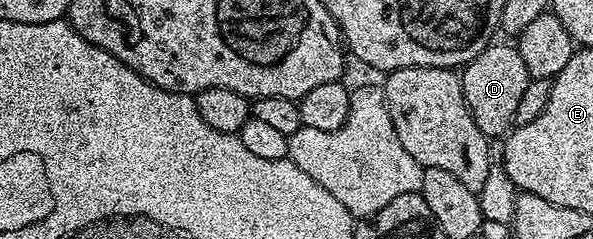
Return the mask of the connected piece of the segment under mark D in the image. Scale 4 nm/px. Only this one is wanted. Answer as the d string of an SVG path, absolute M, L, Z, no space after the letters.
M490 44L478 56L474 56L474 60L470 60L460 74L462 92L470 108L470 116L474 116L474 124L478 124L480 131L492 140L507 135L513 129L514 111L530 80L526 60L522 60L519 49L515 45L496 45Z

